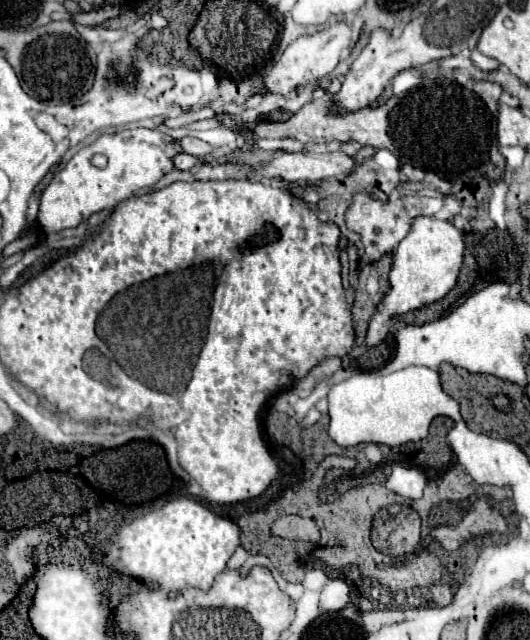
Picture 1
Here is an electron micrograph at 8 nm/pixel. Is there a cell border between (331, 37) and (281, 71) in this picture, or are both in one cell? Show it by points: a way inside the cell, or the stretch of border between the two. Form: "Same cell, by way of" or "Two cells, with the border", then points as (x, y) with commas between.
Same cell, by way of (324, 38), (290, 71)

